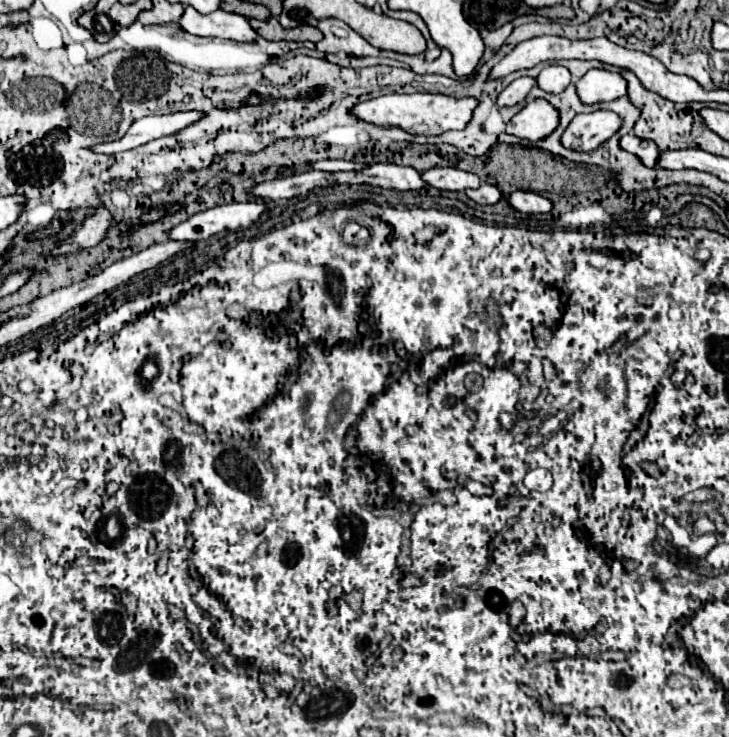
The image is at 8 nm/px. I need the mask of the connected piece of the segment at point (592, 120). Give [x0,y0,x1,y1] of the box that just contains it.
[562,110,622,152]

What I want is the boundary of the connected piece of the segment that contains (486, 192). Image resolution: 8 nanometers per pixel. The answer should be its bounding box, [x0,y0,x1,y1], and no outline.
[466,184,502,204]

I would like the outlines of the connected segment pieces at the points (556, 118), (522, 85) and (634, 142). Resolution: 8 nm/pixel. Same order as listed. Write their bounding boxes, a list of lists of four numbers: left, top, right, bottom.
[[506,98,560,140],[498,76,536,106],[620,134,660,168]]

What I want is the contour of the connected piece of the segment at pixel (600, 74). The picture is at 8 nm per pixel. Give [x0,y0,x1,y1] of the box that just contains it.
[576,68,628,104]

